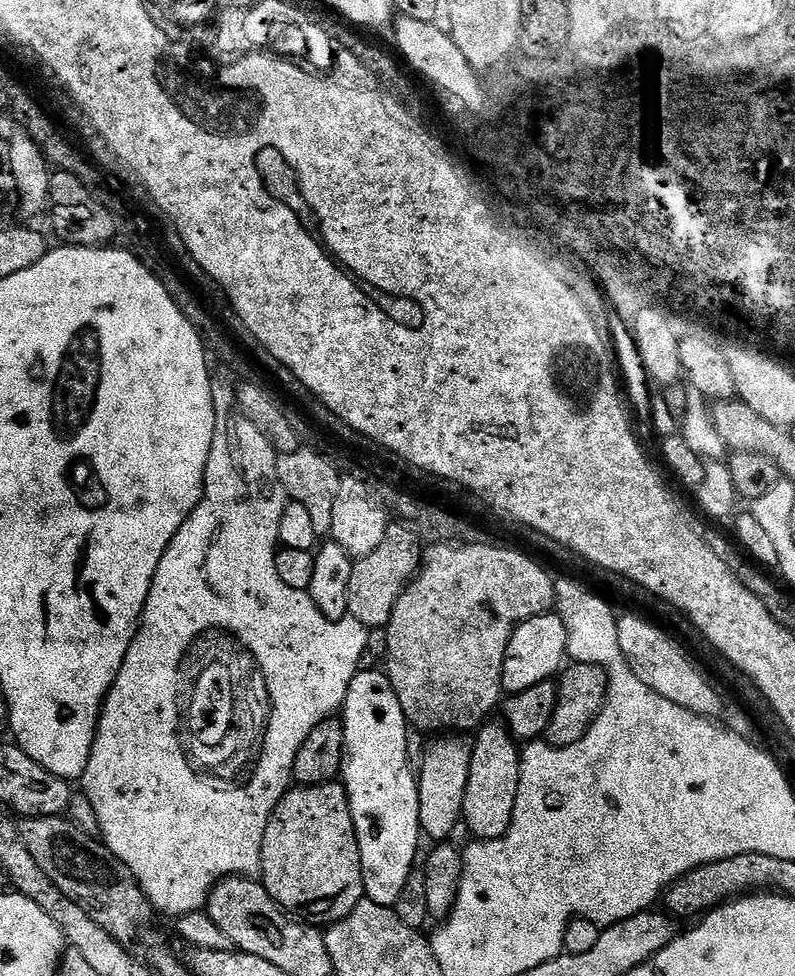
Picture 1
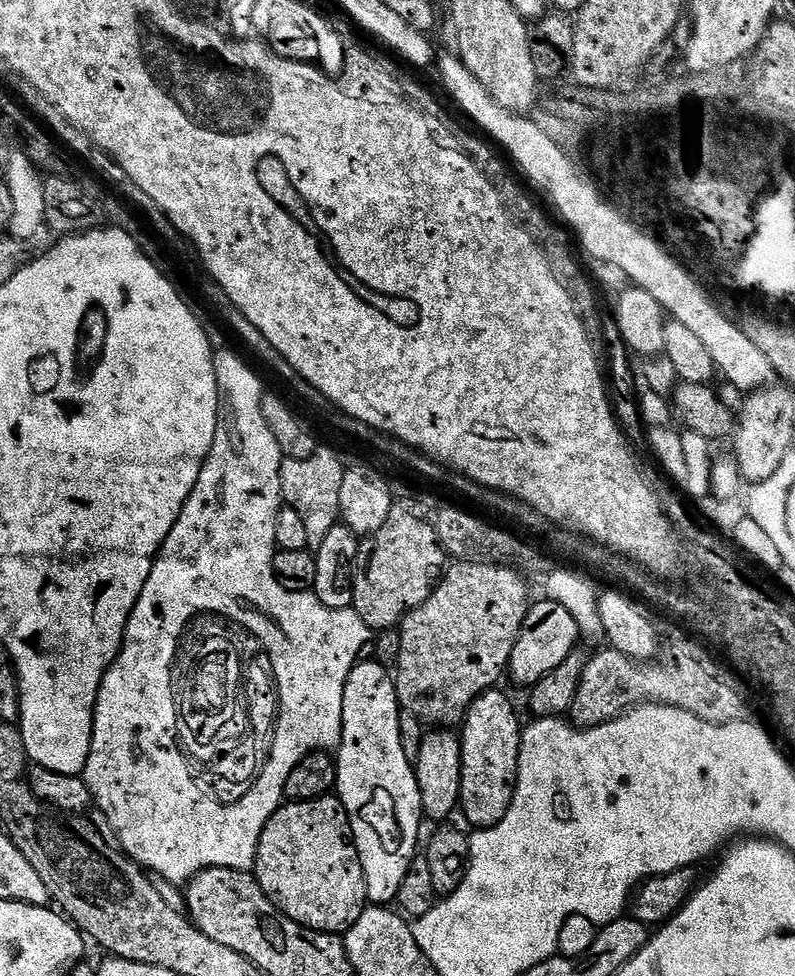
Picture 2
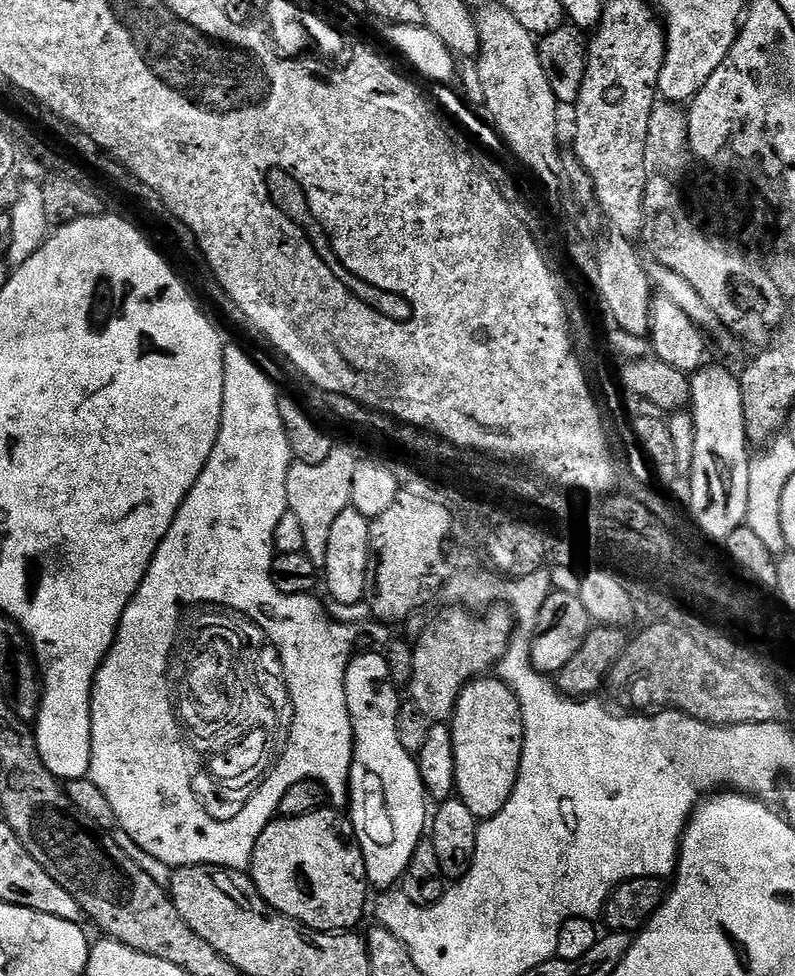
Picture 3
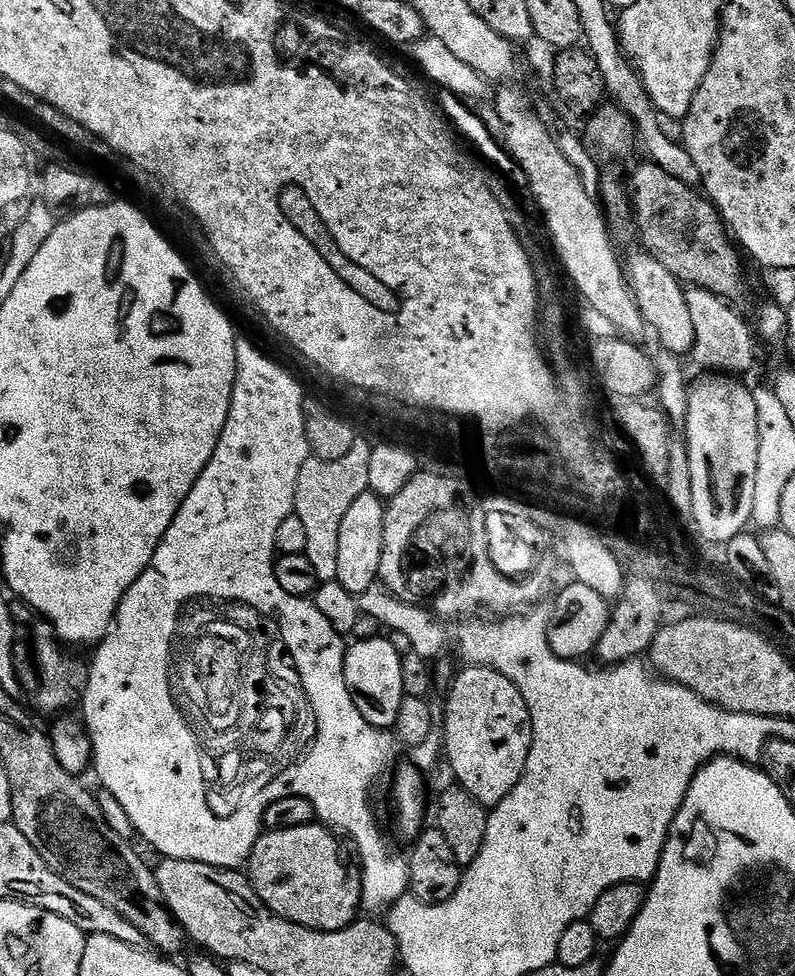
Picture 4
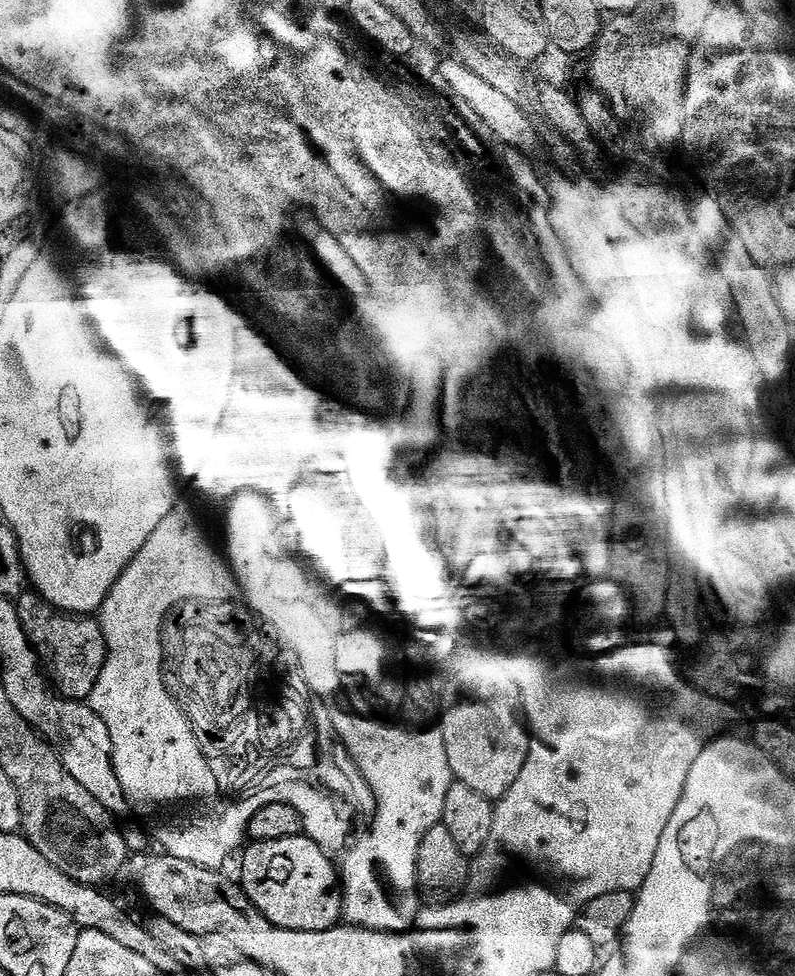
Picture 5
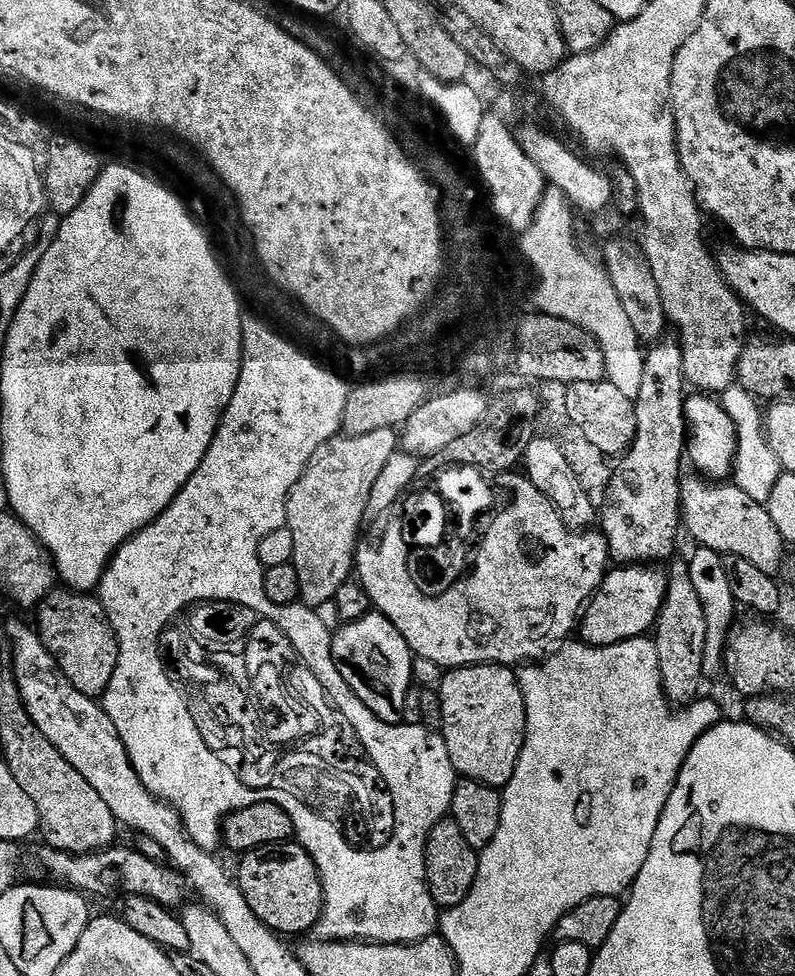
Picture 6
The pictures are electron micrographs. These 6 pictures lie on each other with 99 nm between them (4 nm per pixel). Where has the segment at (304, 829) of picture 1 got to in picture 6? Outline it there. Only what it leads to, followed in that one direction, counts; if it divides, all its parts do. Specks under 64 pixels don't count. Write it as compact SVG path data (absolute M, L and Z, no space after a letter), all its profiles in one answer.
M298 842L274 844L270 848L255 848L252 852L243 853L240 864L238 883L250 910L258 914L260 921L281 937L300 936L303 932L311 933L324 909L324 887L320 881L320 869L313 862L312 855Z

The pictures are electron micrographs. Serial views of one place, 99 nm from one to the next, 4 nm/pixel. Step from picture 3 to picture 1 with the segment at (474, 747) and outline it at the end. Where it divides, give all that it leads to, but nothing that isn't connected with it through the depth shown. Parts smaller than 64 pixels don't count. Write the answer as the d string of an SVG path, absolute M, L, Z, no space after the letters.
M485 723L475 733L473 758L466 783L462 820L465 825L468 823L476 840L493 840L505 836L514 818L514 802L518 802L521 749L503 723L492 723Z

